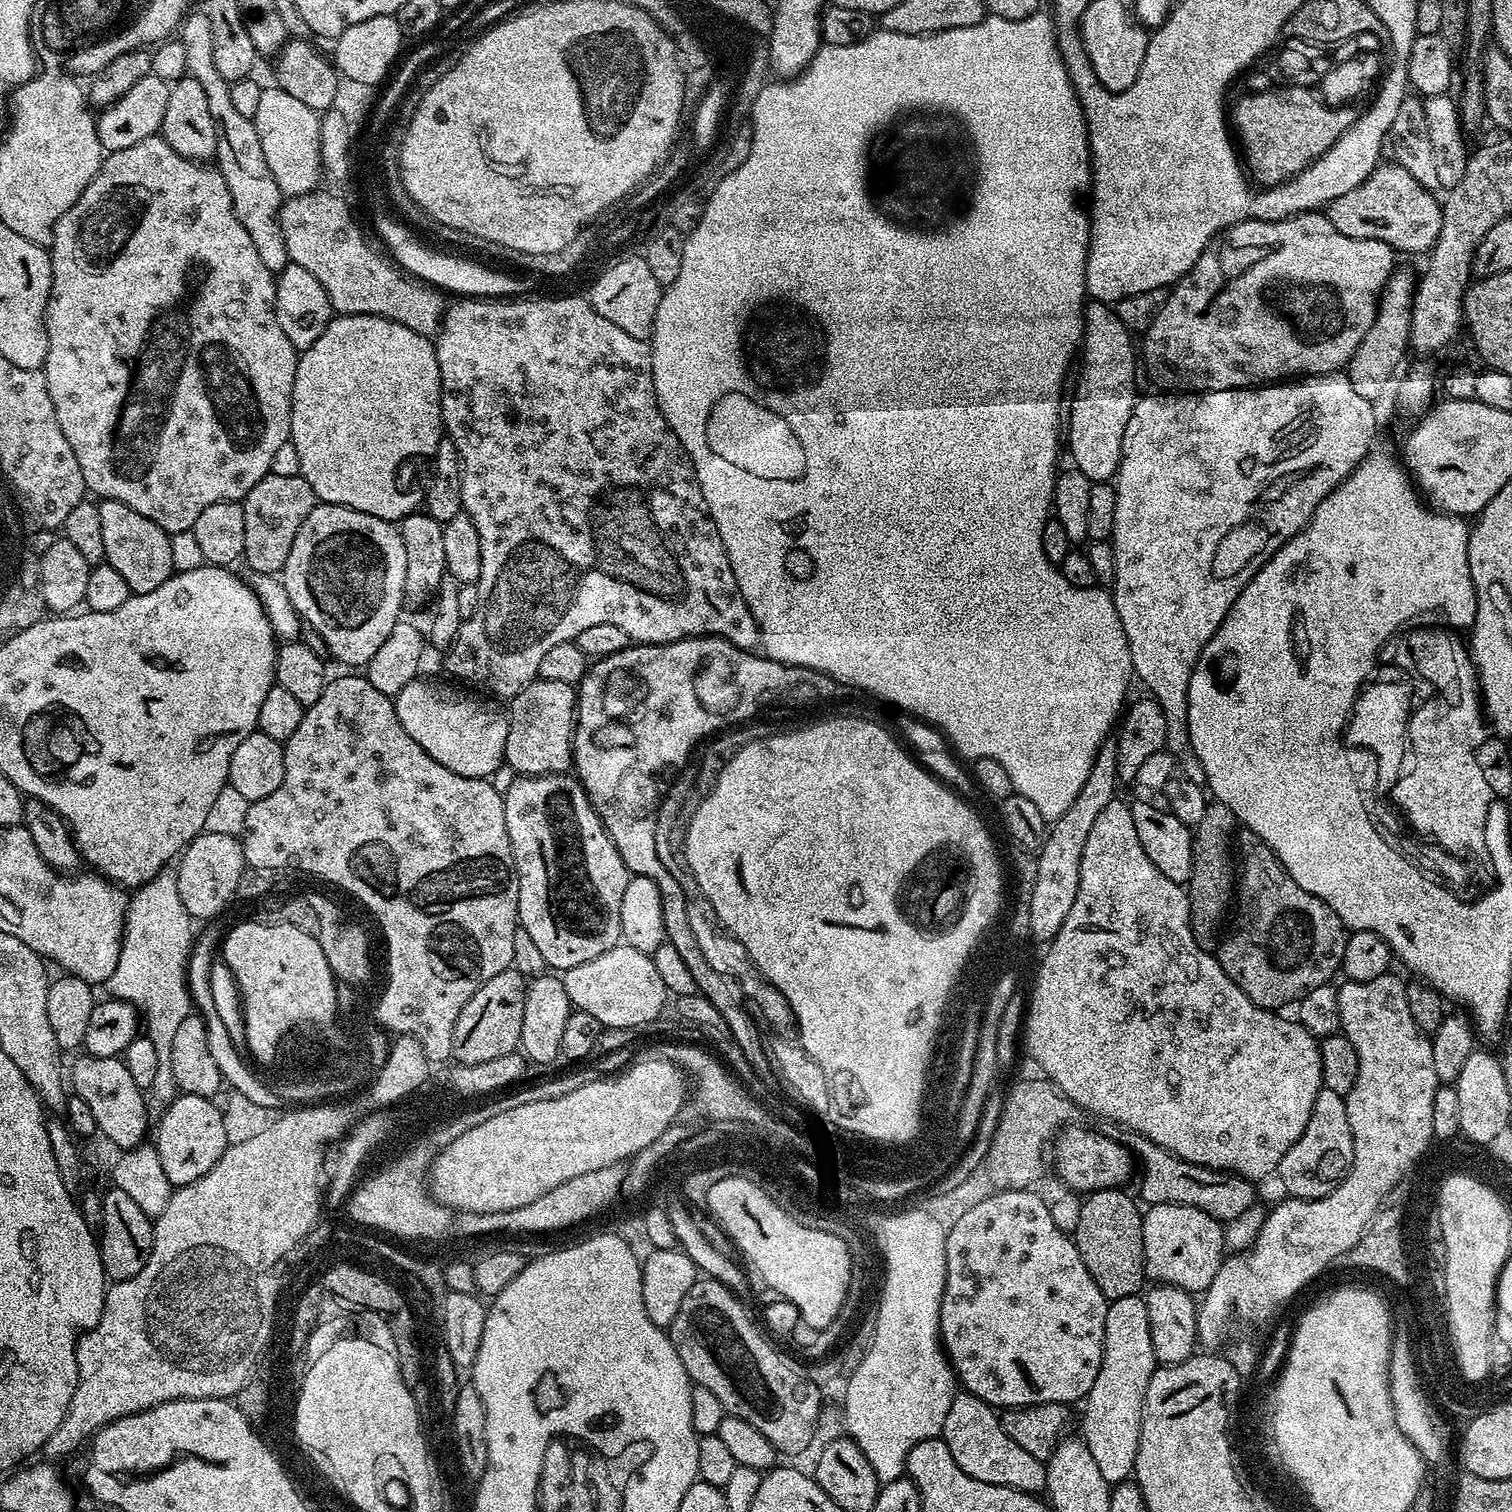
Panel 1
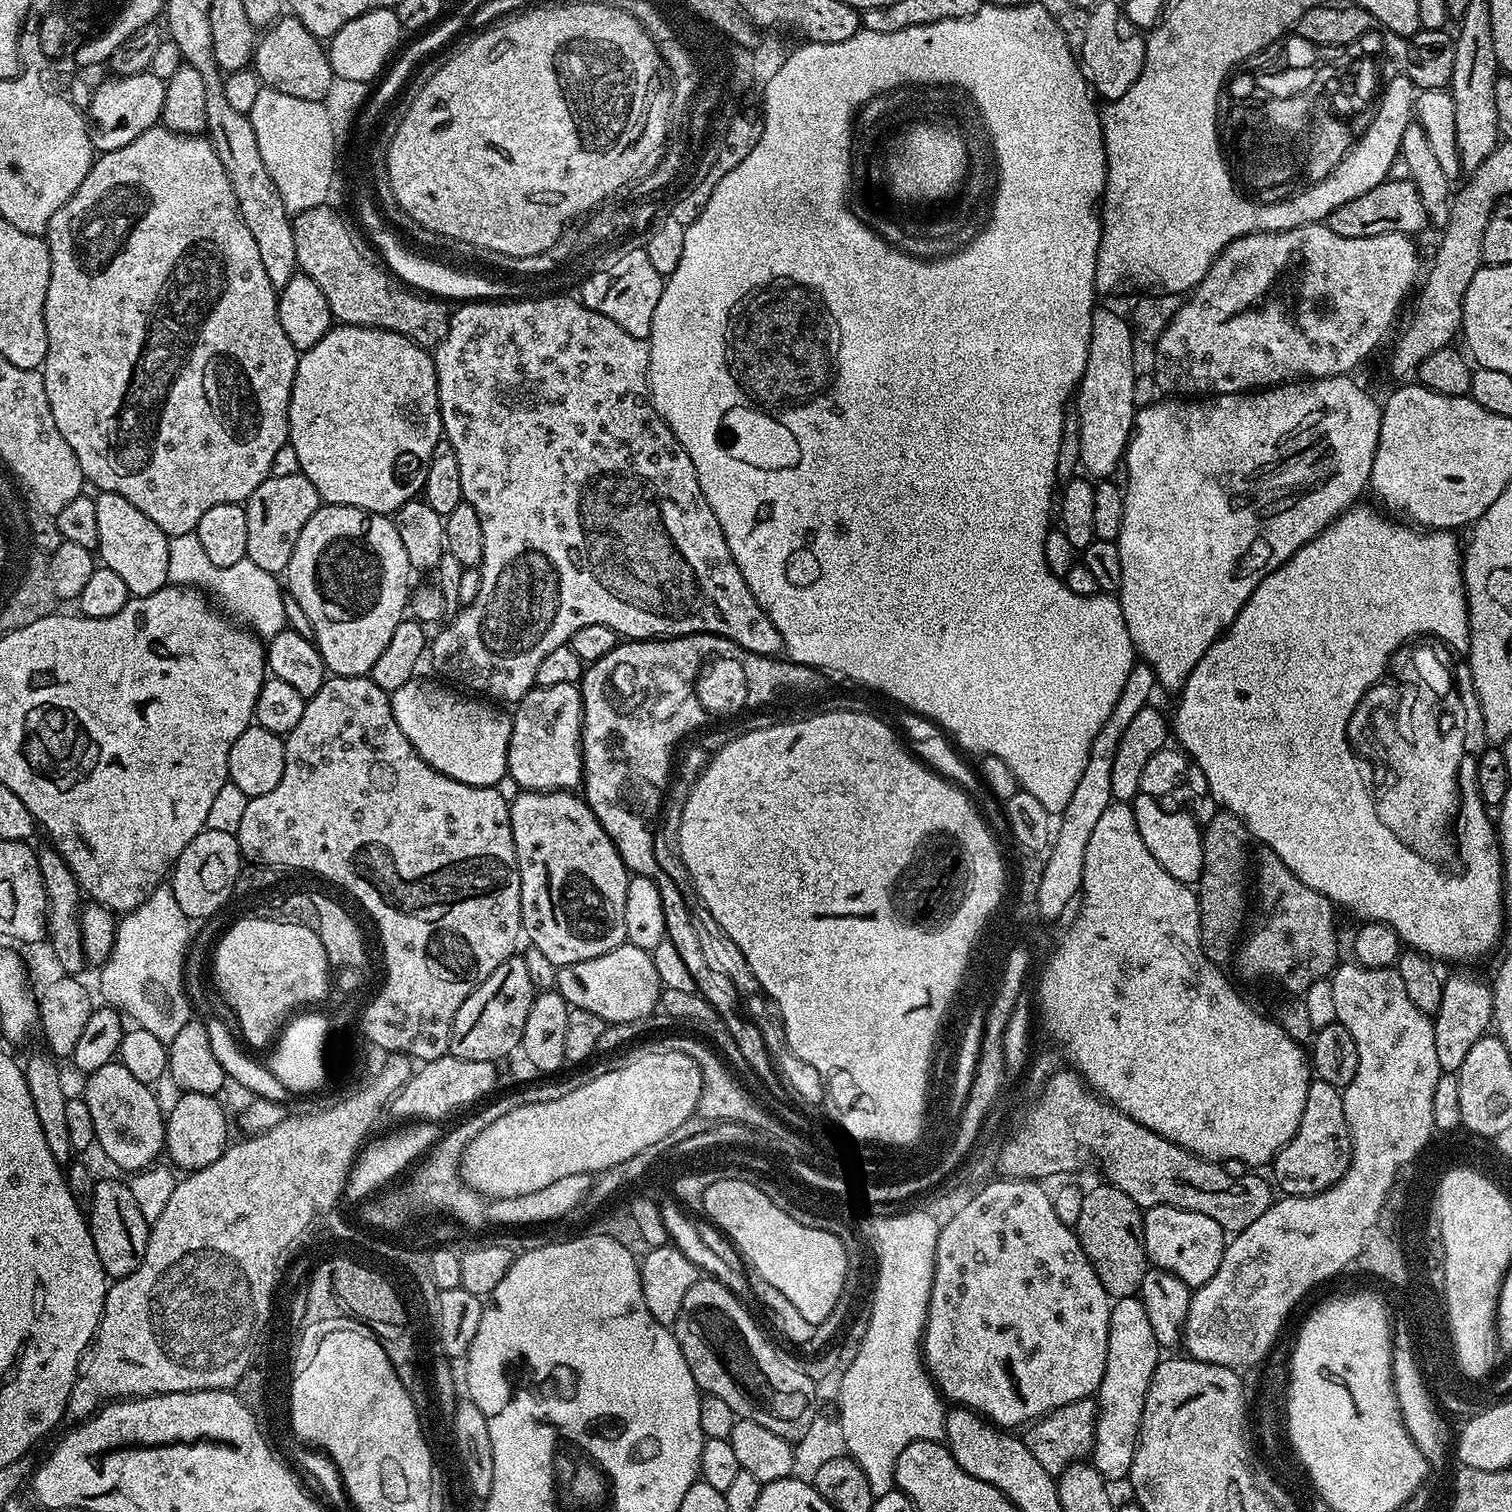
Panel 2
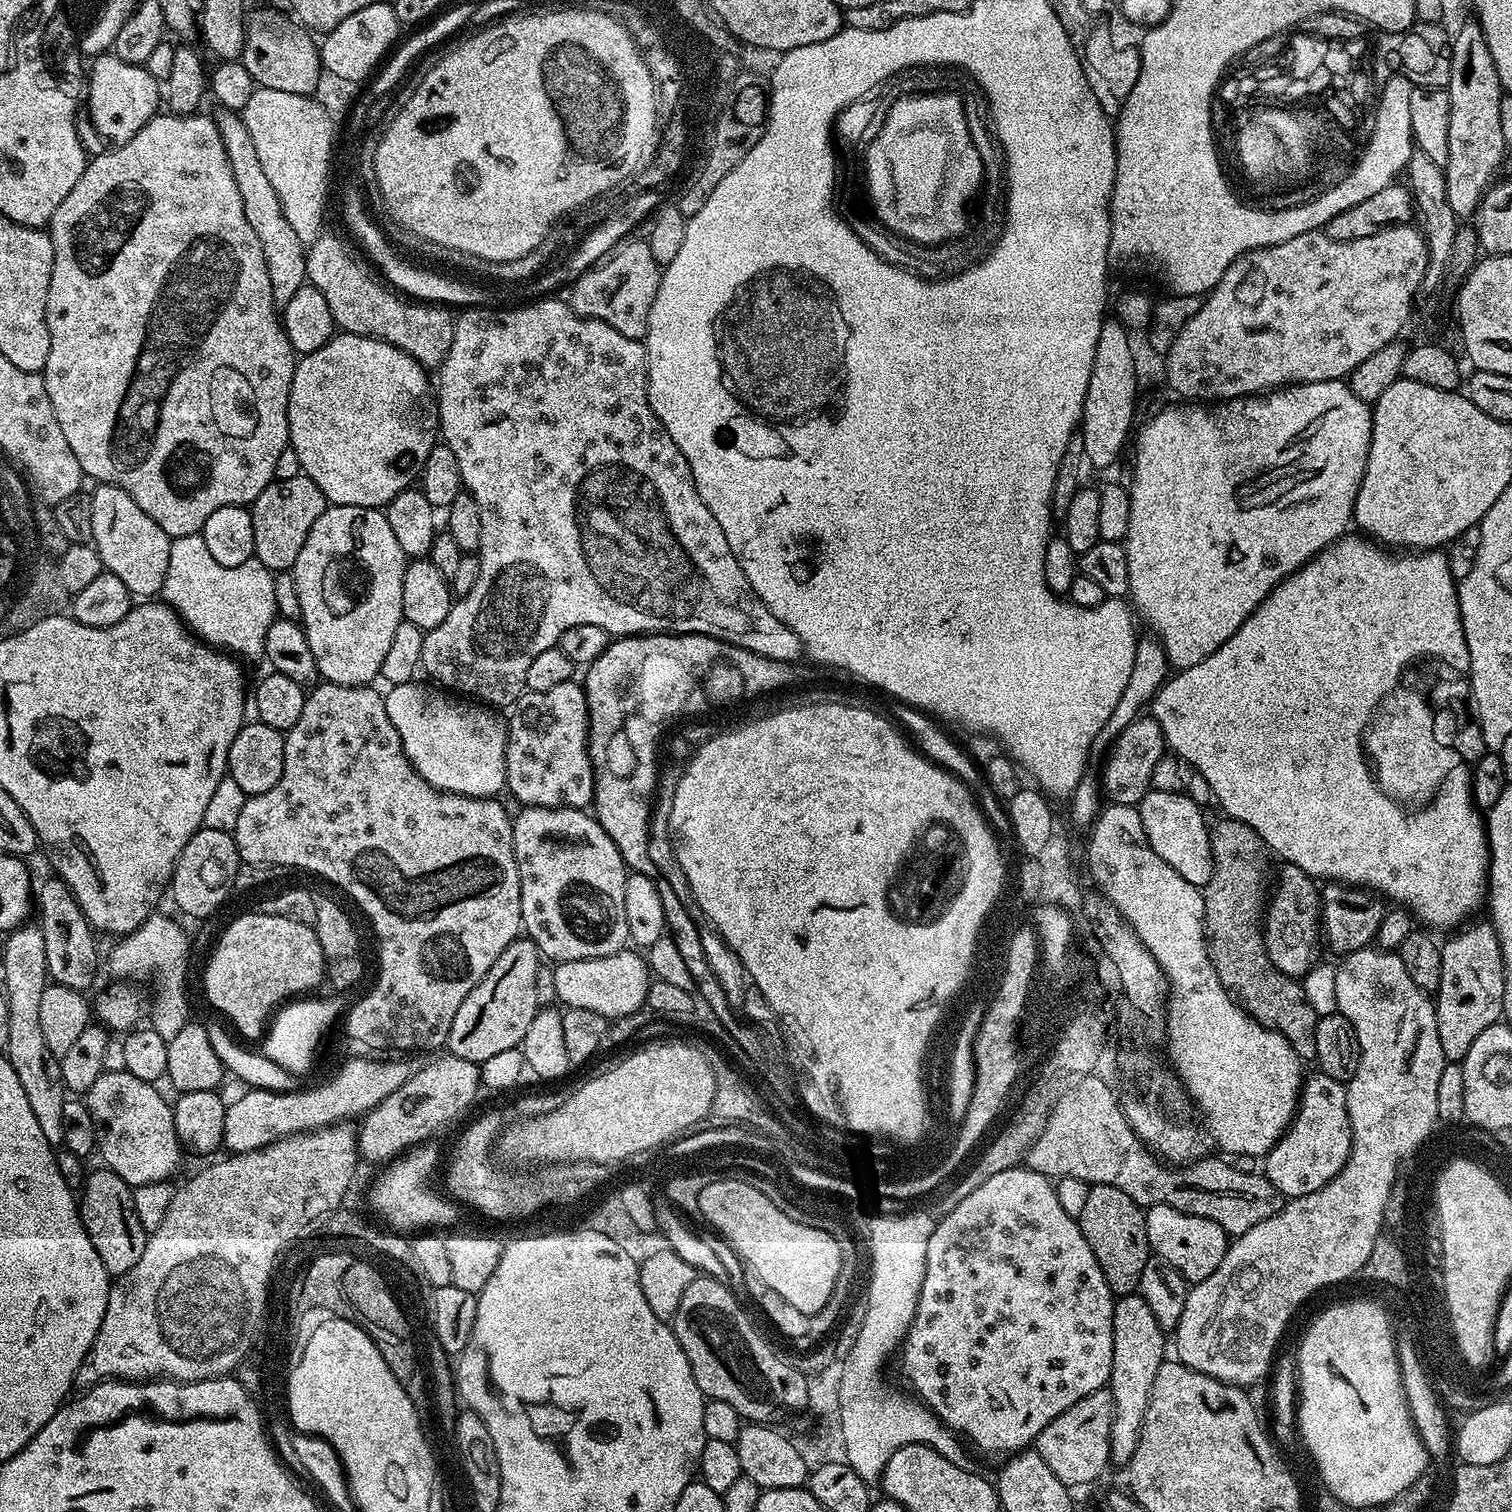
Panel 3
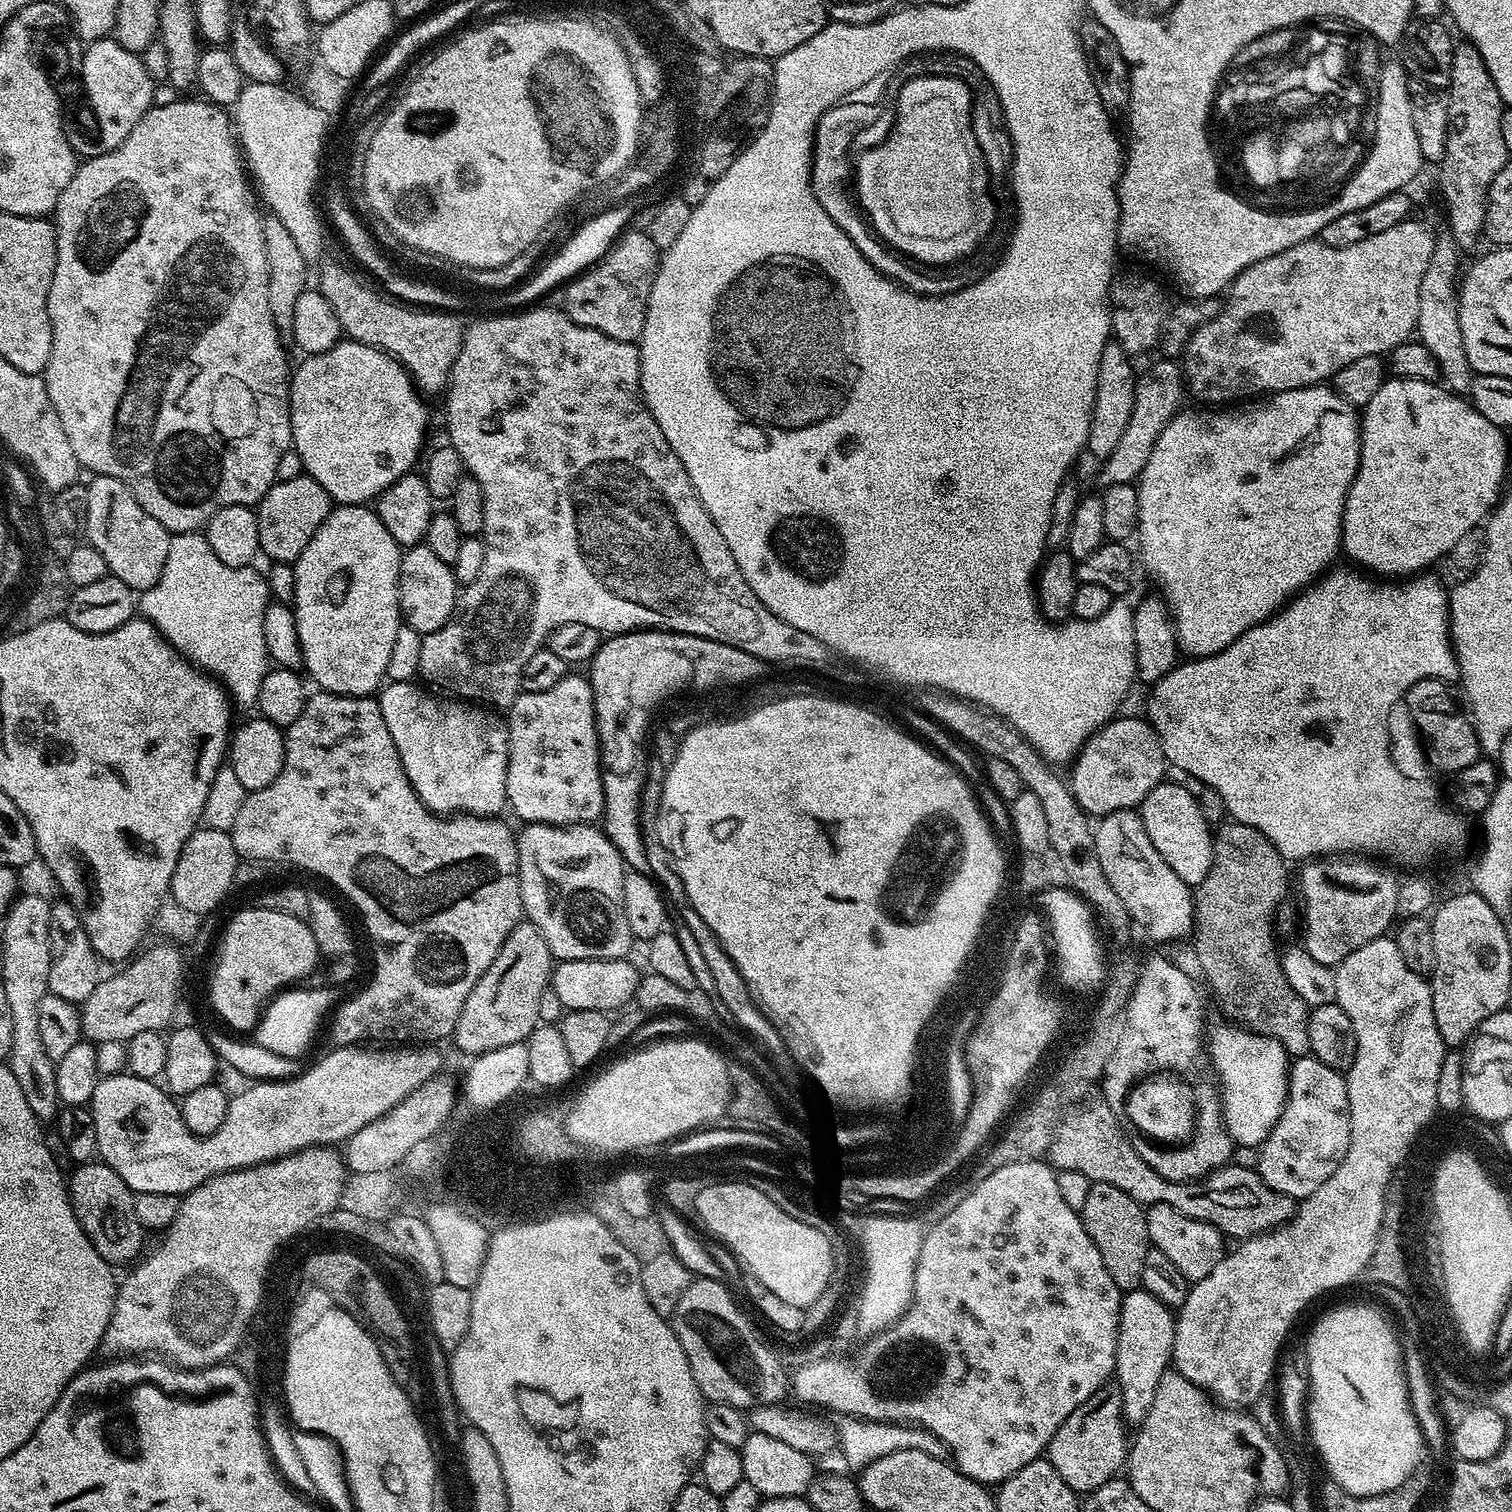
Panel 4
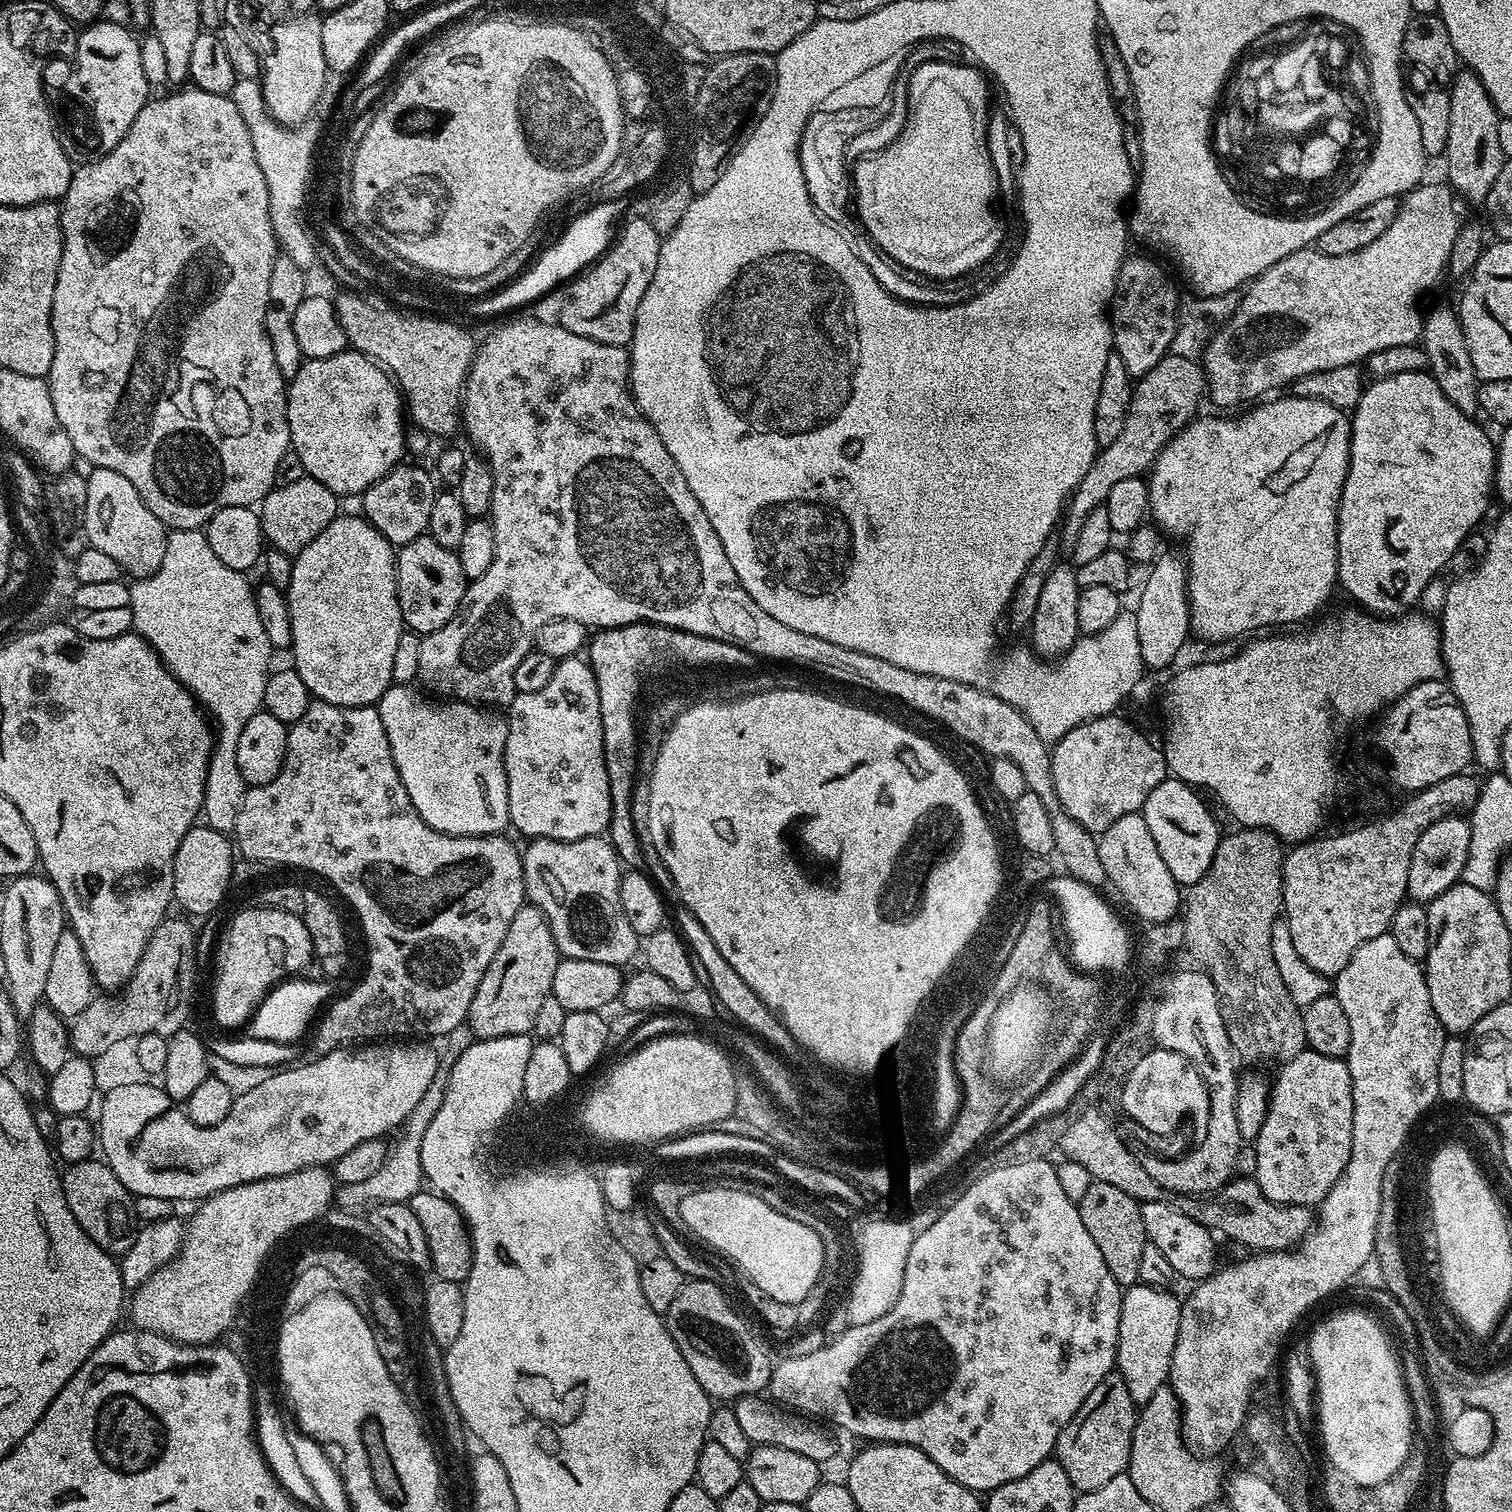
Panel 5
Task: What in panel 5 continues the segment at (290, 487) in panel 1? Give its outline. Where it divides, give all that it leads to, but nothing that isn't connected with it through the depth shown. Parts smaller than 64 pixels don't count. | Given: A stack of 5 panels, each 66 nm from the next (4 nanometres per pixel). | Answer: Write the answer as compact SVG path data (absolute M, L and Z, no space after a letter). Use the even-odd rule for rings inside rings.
M310 475L298 478L298 482L290 482L287 486L274 486L258 505L260 525L264 531L264 539L273 549L295 558L299 552L306 550L326 526L338 515L338 497L322 482Z

